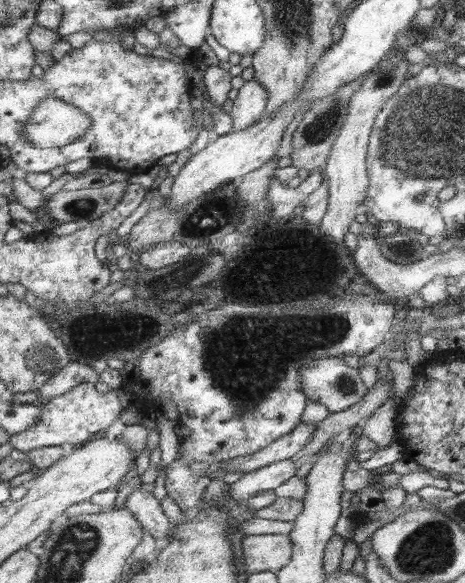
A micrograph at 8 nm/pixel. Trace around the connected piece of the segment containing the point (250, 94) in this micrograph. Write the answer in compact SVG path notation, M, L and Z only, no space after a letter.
M256 79L245 81L233 100L231 112L232 130L240 131L258 123L264 118L270 93Z

